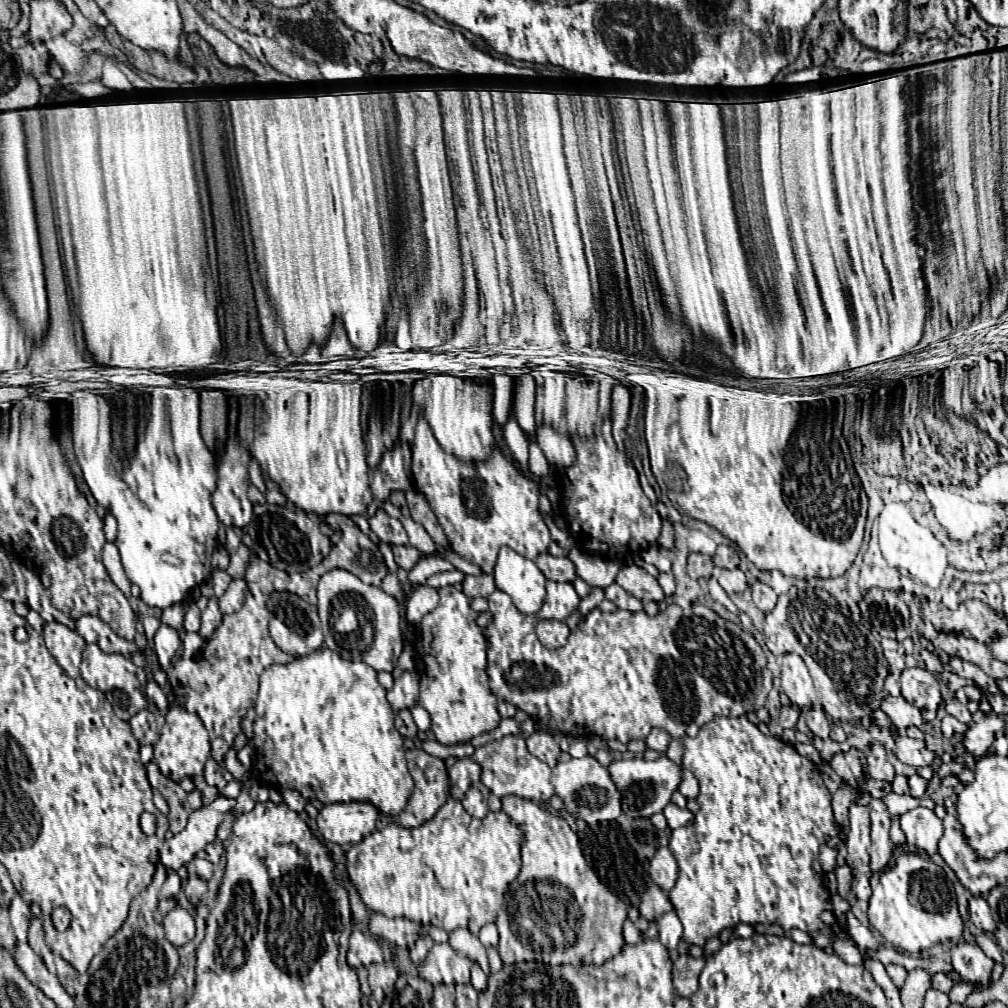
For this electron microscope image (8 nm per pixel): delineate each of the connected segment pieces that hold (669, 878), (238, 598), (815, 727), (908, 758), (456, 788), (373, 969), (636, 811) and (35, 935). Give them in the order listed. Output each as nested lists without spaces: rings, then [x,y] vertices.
[[[660,847],[656,851],[654,859],[650,861],[650,875],[662,891],[668,893],[674,887],[674,881],[678,877],[678,865],[668,847]]]
[[[232,579],[224,597],[220,599],[220,611],[222,613],[234,613],[242,607],[246,595],[246,581],[244,579]]]
[[[814,705],[810,709],[810,711],[806,711],[806,723],[808,723],[810,731],[823,740],[828,739],[831,732],[831,724],[825,712],[823,709],[818,709],[818,705]]]
[[[902,735],[896,739],[896,757],[906,765],[924,767],[932,765],[938,755],[926,747],[924,739],[910,739],[908,735]]]
[[[460,757],[456,759],[448,773],[450,773],[450,795],[462,799],[466,789],[472,785],[472,775],[480,773],[480,765],[470,757]]]
[[[384,963],[382,965],[370,965],[368,969],[368,983],[372,989],[372,997],[382,1005],[384,997],[394,991],[394,983],[398,979],[398,969],[390,969]]]
[[[662,755],[660,759],[654,761],[646,761],[642,757],[634,757],[630,761],[612,761],[608,765],[608,773],[618,789],[618,793],[622,795],[622,813],[630,819],[638,819],[638,817],[652,817],[654,813],[660,813],[666,803],[670,801],[670,795],[678,789],[680,785],[680,765],[672,763],[666,755]]]
[[[32,917],[32,921],[30,921],[30,929],[28,929],[28,943],[30,943],[30,947],[32,947],[38,955],[40,955],[40,953],[42,953],[42,949],[46,947],[42,919],[38,919],[38,917]]]

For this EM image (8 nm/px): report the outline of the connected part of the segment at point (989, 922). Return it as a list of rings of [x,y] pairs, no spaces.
[[[972,897],[969,900],[969,915],[971,922],[984,932],[994,932],[996,922],[987,901],[982,897]]]

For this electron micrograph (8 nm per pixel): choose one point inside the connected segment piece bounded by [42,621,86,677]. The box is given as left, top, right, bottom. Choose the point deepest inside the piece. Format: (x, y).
(66, 645)

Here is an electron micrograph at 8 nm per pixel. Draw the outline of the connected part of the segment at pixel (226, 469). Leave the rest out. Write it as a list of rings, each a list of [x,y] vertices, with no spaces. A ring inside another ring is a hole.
[[[232,437],[218,463],[218,489],[212,493],[212,505],[226,527],[244,527],[253,517],[254,506],[247,496],[248,461],[248,451],[240,445],[238,437]]]

